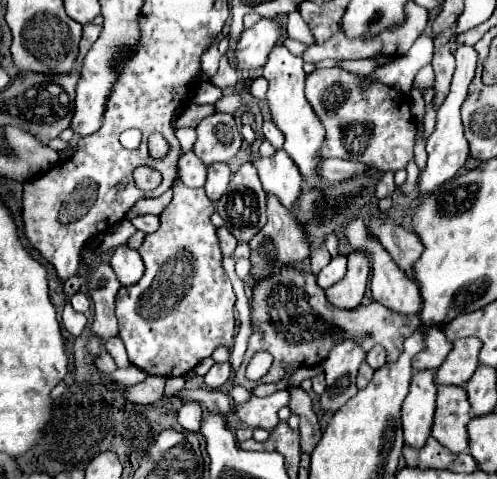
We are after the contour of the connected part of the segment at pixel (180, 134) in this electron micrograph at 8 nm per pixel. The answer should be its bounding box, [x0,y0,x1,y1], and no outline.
[176,130,196,152]

